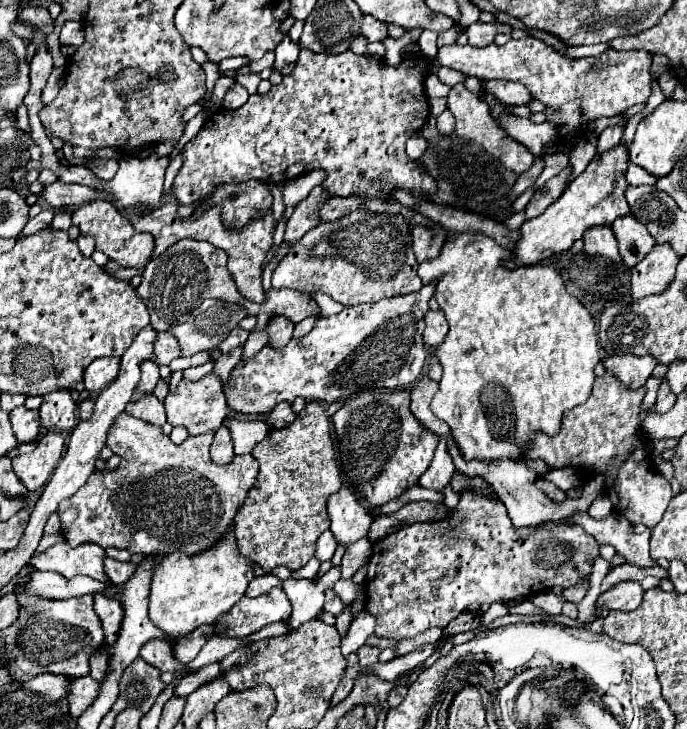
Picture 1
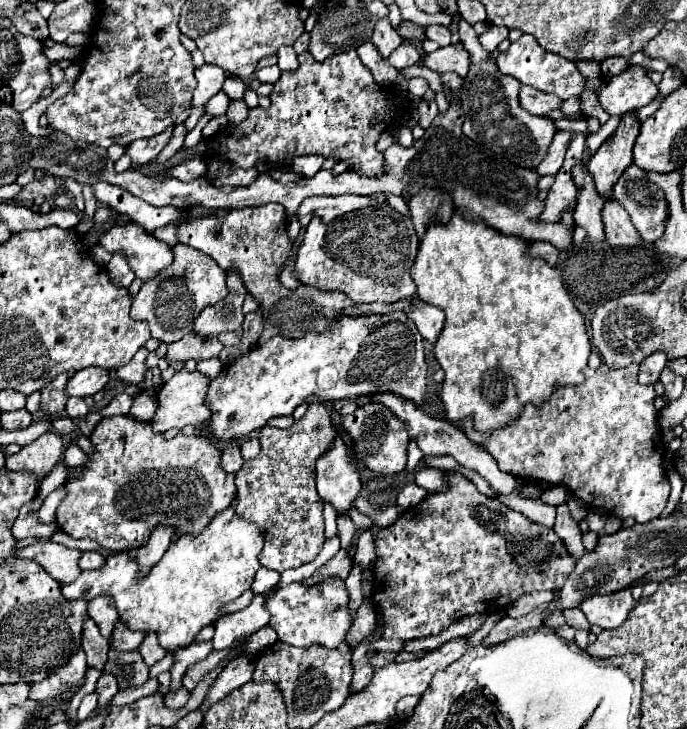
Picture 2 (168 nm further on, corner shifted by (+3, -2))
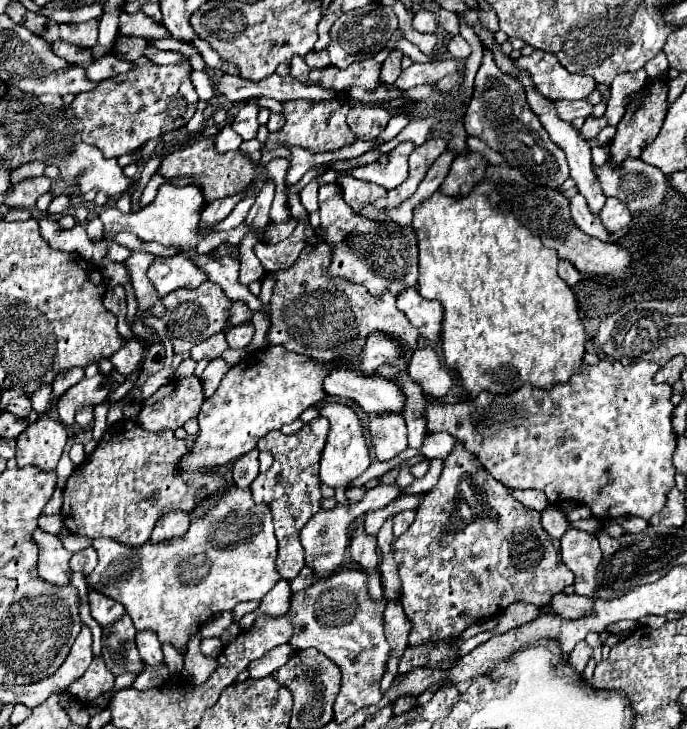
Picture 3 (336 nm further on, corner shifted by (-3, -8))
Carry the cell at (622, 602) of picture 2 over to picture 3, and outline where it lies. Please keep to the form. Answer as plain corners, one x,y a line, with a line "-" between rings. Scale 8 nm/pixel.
559,594
551,598
551,604
547,604
551,608
553,614
561,616
561,618
581,618
591,614
593,608
593,600
587,596
579,596
579,594

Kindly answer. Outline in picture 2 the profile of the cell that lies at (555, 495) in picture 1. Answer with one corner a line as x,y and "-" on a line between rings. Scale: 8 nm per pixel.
559,504
557,506
557,522
553,526
553,530
557,532
557,536
565,542
567,550
575,556
575,558
581,558
585,554
583,550
583,544
581,544
581,530
579,530
579,524
569,516
569,510
565,504

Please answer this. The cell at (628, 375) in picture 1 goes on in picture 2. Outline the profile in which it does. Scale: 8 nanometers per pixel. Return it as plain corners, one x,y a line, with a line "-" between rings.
655,352
651,356
647,356
643,362
641,362
641,370
639,370
639,382
641,384
653,384
657,382
661,370
665,368
667,364
667,356
663,352

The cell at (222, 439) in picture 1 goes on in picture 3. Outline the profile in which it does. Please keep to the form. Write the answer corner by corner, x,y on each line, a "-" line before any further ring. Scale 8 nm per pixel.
253,448
251,452
247,452
245,456
237,458
235,464
233,464
233,480
235,480
235,486
239,488
247,488
255,476
259,474
259,450

